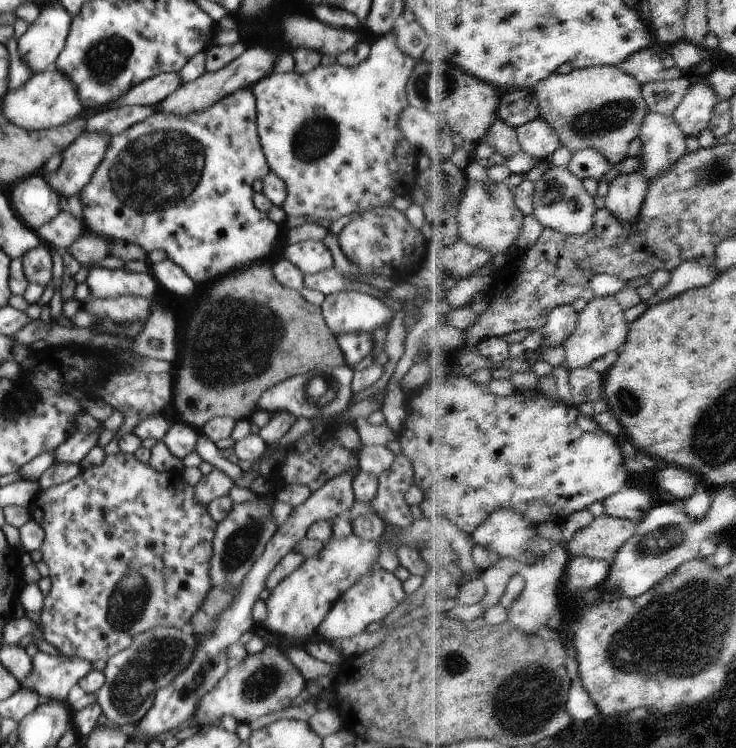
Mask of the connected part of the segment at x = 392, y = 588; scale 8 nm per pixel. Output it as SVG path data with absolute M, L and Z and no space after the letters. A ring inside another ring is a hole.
M379 564L368 574L361 576L350 590L347 590L331 606L330 612L326 614L320 623L317 632L322 639L328 642L337 638L352 638L366 630L372 622L381 623L398 604L409 601L403 589L403 575L385 571Z

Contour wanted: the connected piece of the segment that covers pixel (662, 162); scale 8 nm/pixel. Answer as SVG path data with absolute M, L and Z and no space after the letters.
M650 112L645 118L645 125L642 127L640 138L644 145L638 156L638 159L641 160L641 167L638 172L646 175L651 184L654 179L667 175L681 158L689 153L687 134L676 122L674 115L666 116Z

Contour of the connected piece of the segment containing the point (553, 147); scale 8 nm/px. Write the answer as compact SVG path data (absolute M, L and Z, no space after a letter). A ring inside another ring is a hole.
M544 118L525 124L518 132L523 149L539 159L549 157L564 146L560 132Z

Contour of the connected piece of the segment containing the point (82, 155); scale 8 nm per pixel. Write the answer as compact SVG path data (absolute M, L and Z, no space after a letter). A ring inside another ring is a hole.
M98 133L80 135L63 150L63 159L58 169L43 176L47 183L66 199L76 196L89 182L109 145L110 137Z

